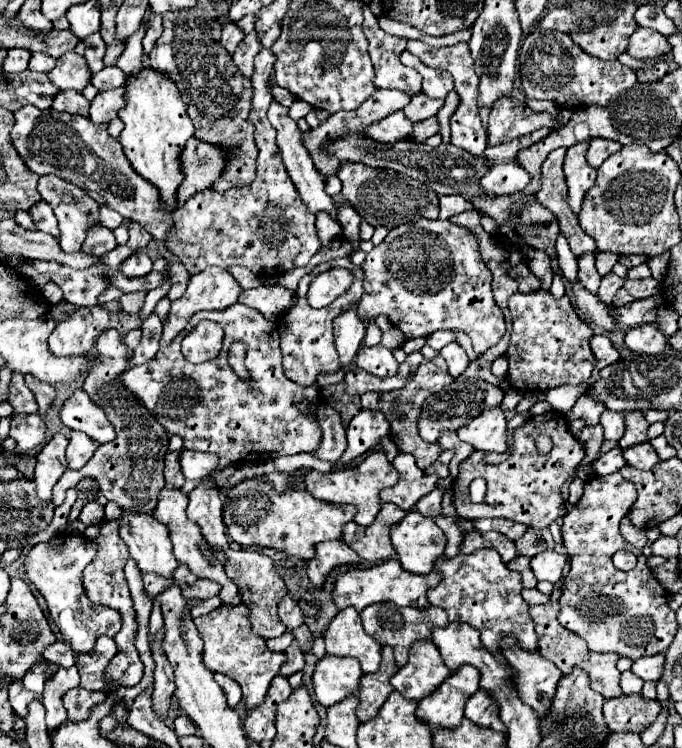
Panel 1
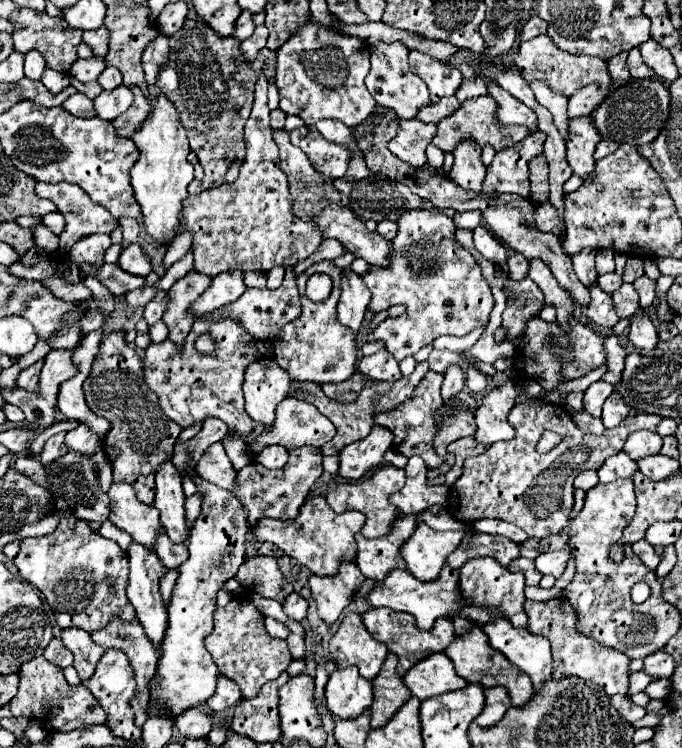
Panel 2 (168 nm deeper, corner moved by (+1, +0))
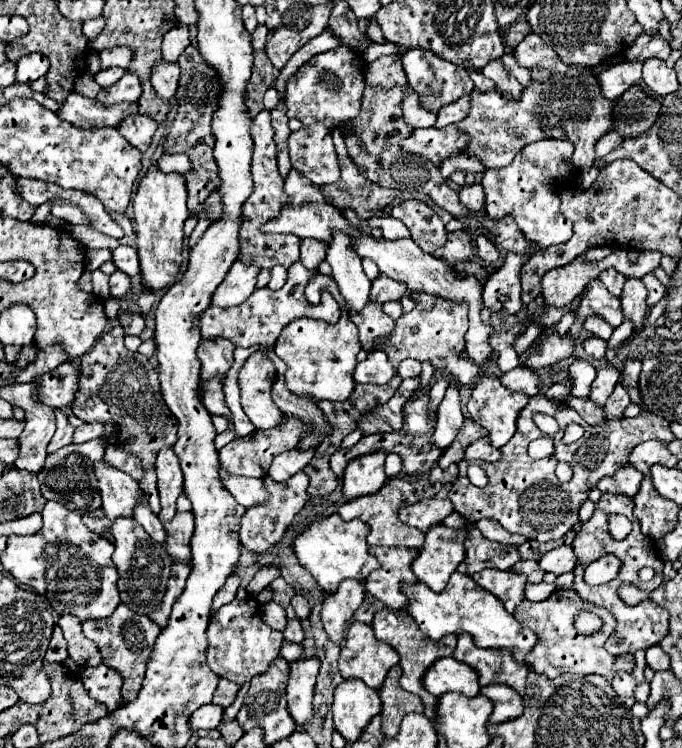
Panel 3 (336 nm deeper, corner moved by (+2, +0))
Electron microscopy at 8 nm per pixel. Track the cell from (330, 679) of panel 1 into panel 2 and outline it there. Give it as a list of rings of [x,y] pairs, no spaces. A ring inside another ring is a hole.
[[[356,666],[338,668],[326,684],[326,708],[344,720],[360,716],[372,706],[372,682],[358,674]]]

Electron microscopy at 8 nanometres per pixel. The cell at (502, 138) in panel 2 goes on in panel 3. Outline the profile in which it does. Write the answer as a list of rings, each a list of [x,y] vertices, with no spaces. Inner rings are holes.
[[[571,66],[571,68],[573,68],[573,72],[567,72],[565,76],[551,76],[551,80],[547,80],[545,84],[531,82],[531,86],[523,90],[523,96],[519,102],[513,102],[509,96],[505,96],[497,90],[491,90],[491,92],[473,90],[471,92],[471,108],[469,108],[467,118],[455,124],[469,138],[469,144],[461,154],[479,158],[479,162],[485,168],[501,168],[501,166],[507,166],[515,158],[515,154],[529,142],[543,140],[543,138],[559,138],[559,140],[569,140],[575,146],[575,152],[573,152],[575,168],[579,172],[589,170],[595,162],[597,140],[611,130],[611,110],[615,104],[609,100],[601,100],[595,78],[579,78],[579,72],[577,72],[579,66]]]

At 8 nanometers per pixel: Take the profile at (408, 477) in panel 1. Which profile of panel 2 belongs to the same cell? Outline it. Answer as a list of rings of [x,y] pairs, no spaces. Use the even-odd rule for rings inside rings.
[[[414,456],[408,460],[406,468],[406,486],[390,496],[390,502],[398,506],[402,514],[420,514],[428,510],[430,506],[442,506],[448,504],[448,486],[428,486],[426,480],[426,464],[420,456]]]

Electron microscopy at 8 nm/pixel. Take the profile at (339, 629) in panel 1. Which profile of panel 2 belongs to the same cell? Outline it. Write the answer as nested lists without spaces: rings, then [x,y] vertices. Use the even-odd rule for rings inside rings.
[[[348,612],[340,624],[340,630],[334,634],[334,638],[330,640],[330,654],[332,654],[332,660],[340,666],[340,668],[346,668],[346,666],[356,666],[360,670],[360,676],[368,678],[368,680],[374,680],[388,656],[388,648],[386,644],[374,640],[370,636],[370,632],[366,630],[364,622],[362,622],[362,616],[354,614],[354,612]]]

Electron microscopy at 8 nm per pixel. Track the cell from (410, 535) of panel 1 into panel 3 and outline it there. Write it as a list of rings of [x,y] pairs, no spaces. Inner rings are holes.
[[[443,524],[431,526],[425,534],[423,548],[411,564],[417,580],[427,584],[435,592],[441,592],[449,576],[455,572],[457,564],[461,564],[461,560],[465,558],[463,540],[467,532],[467,526],[459,530],[447,528]]]

